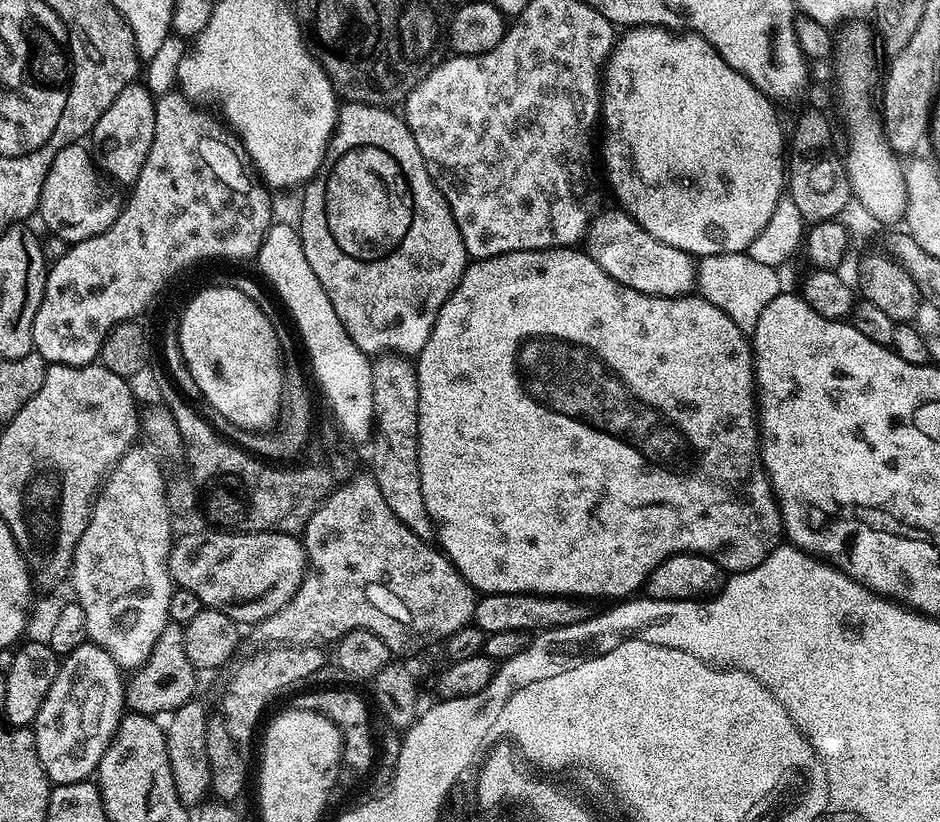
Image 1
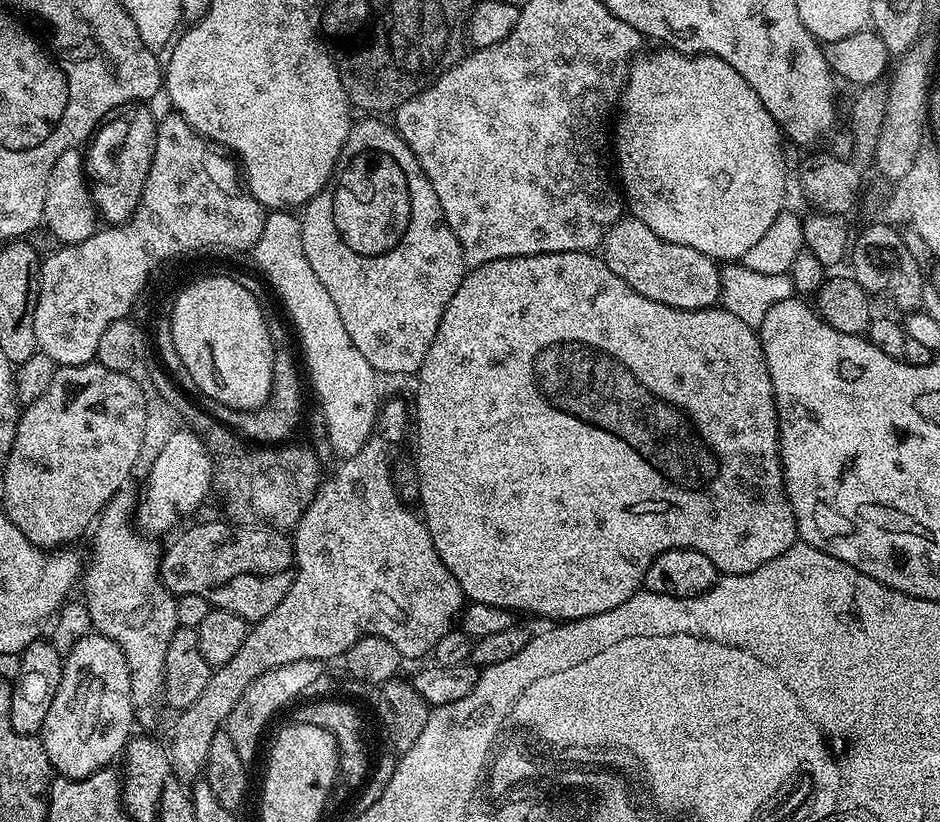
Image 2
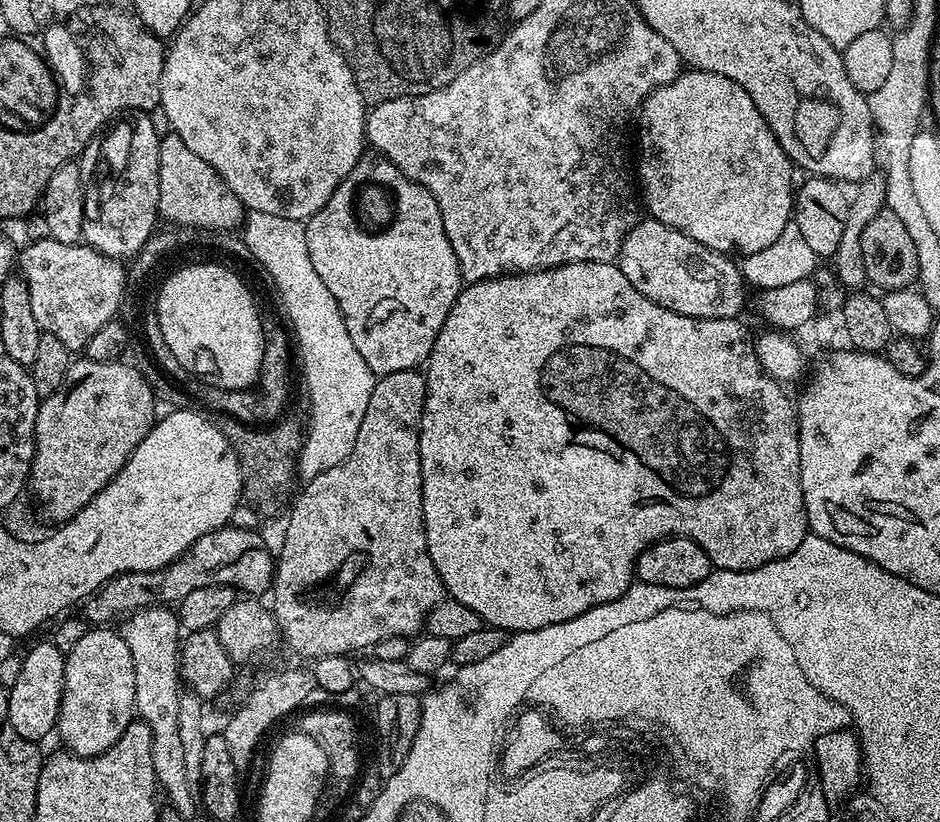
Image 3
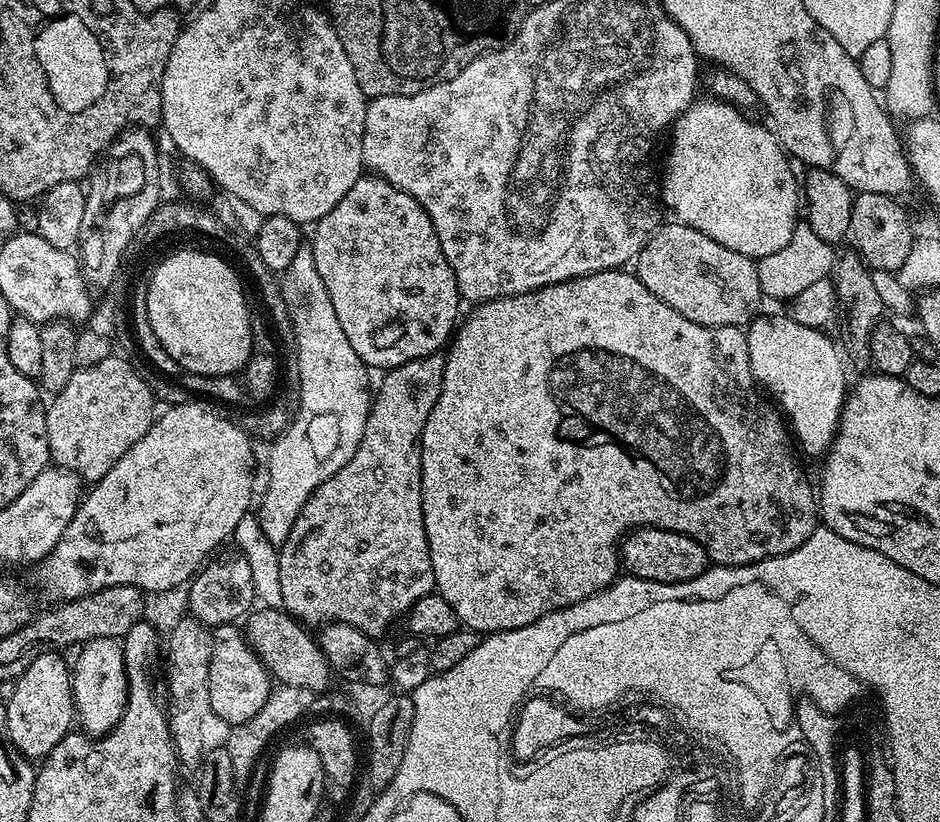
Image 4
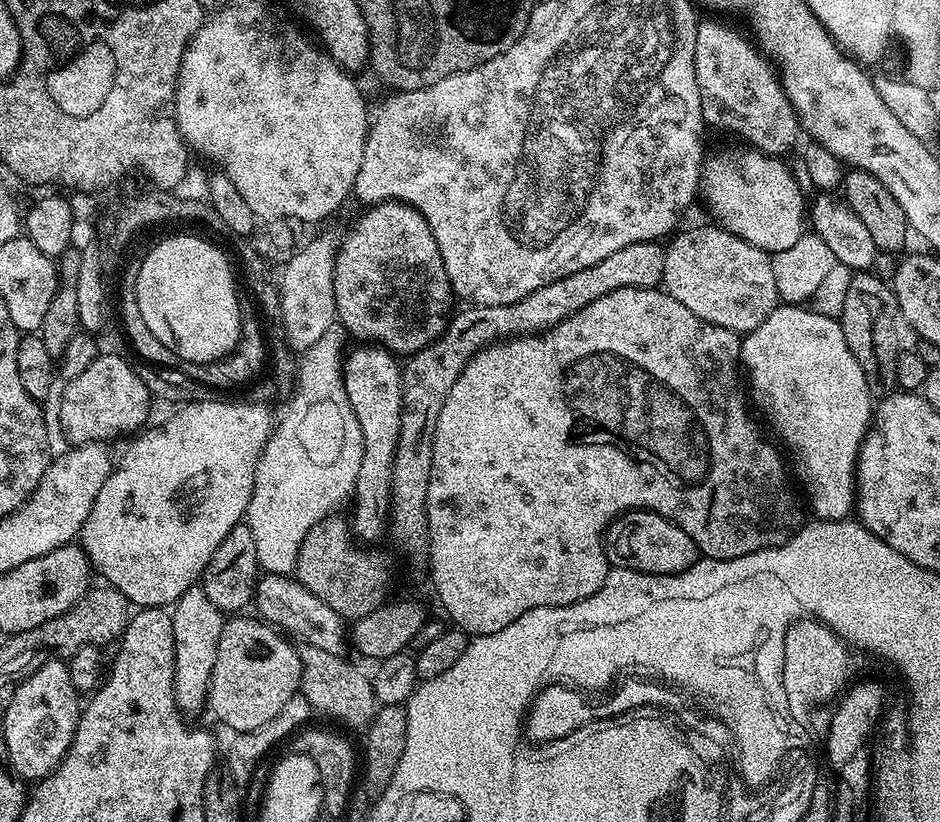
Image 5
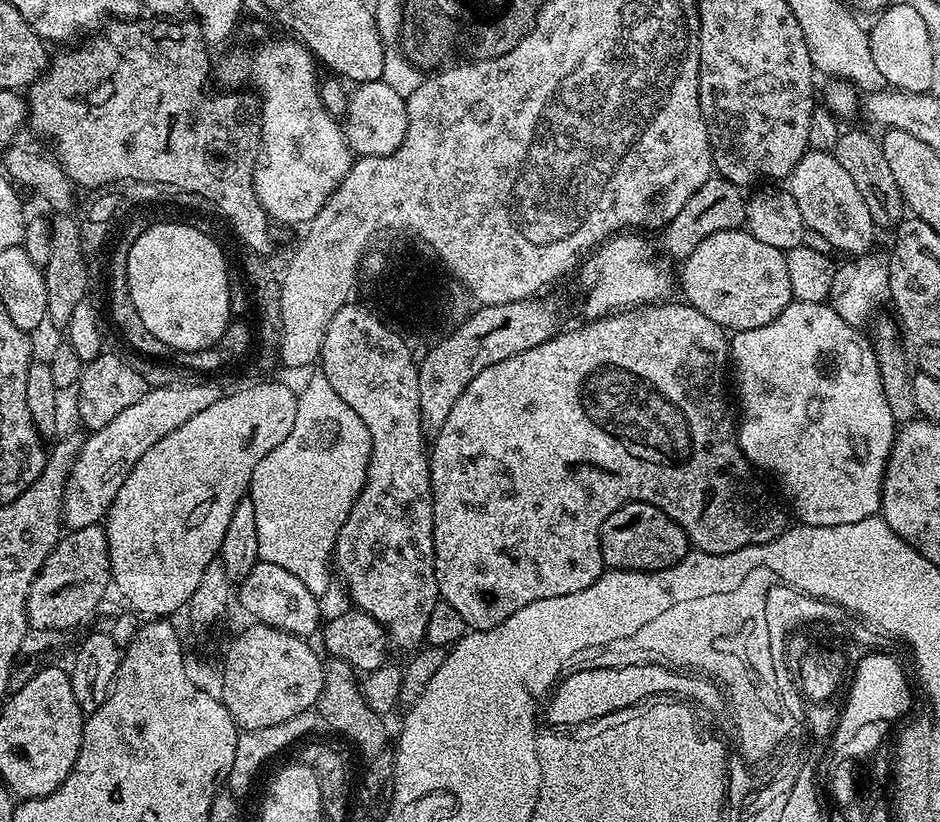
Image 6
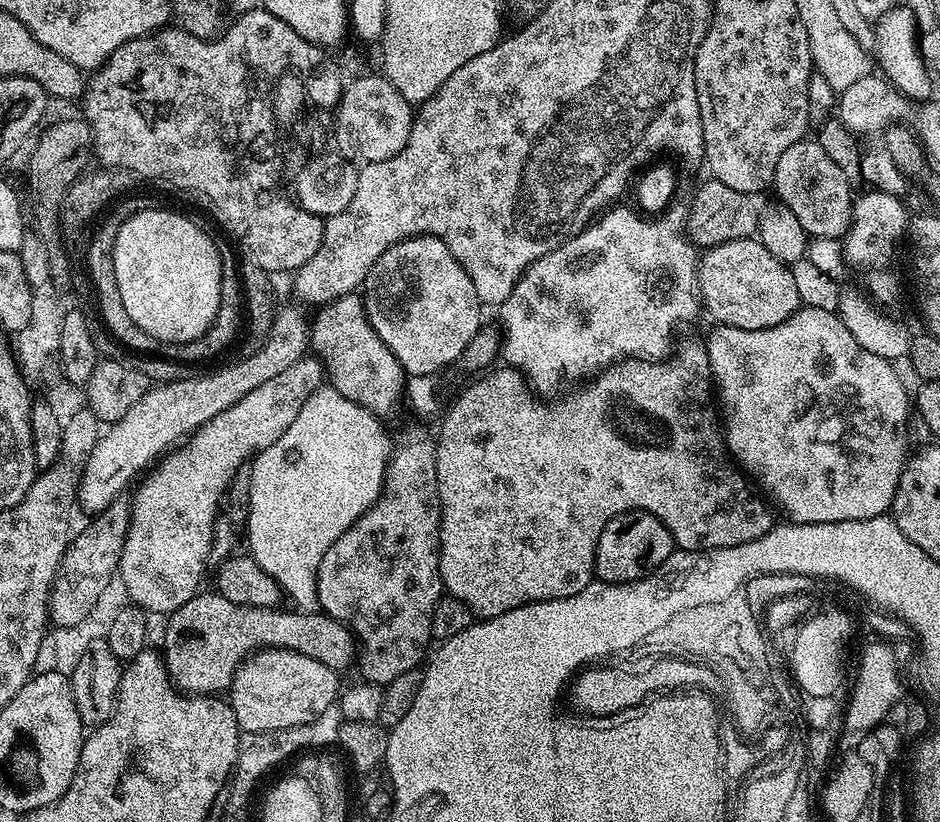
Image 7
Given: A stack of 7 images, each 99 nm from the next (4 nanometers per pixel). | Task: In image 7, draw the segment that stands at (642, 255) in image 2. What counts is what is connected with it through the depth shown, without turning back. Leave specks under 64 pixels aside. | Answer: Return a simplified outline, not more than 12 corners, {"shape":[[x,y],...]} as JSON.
{"shape":[[756,238],[698,260],[703,311],[762,330],[802,307],[791,267]]}

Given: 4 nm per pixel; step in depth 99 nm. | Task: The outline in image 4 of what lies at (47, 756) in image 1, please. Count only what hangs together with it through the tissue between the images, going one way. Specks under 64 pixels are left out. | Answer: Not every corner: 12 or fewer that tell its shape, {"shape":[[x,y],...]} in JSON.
{"shape":[[83,644],[72,674],[79,727],[114,728],[128,701],[124,645]]}

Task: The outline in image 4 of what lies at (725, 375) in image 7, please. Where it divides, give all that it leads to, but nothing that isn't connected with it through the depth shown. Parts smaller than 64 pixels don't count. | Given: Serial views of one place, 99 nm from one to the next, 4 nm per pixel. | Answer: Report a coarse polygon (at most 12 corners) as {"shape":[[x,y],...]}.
{"shape":[[791,315],[746,328],[752,375],[795,443],[823,457],[845,361]]}

